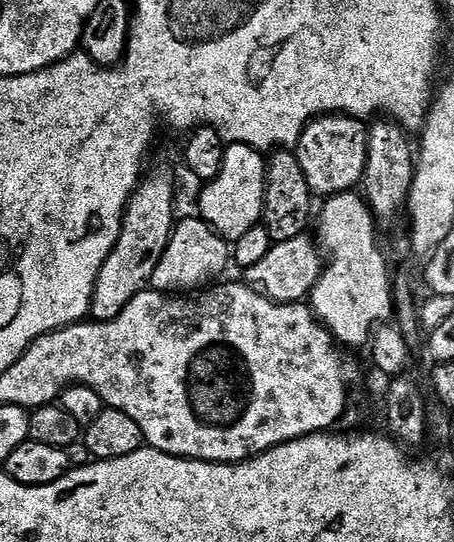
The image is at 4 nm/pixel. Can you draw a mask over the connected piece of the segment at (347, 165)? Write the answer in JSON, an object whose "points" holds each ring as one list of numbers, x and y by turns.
{"points":[[343,115,318,117,302,131,300,142,295,145,294,152,298,163,302,163,302,175,306,175,306,183,310,183,317,198,336,197,340,193,355,190,363,182,368,158,368,131,369,126,361,118]]}

